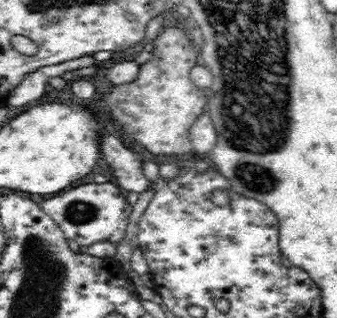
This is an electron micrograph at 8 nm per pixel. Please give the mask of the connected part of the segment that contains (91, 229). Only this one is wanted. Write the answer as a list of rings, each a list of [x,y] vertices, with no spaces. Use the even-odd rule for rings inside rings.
[[[114,183],[75,184],[62,190],[46,202],[40,204],[63,231],[68,240],[74,240],[81,246],[92,246],[96,242],[114,242],[120,244],[129,227],[132,206],[128,204],[126,193]]]

